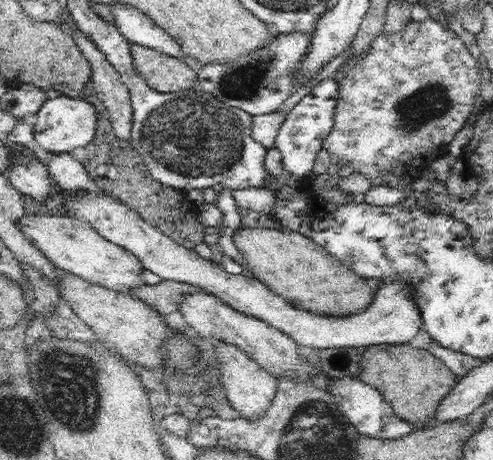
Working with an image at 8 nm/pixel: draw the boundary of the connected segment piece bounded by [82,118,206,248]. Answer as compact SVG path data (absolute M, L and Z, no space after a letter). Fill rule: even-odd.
M96 118L95 136L84 147L86 159L82 162L89 178L96 182L100 190L120 197L128 206L137 210L146 222L179 245L194 248L200 244L206 234L206 226L197 218L200 207L188 198L186 190L174 190L172 186L156 181L130 140L120 139L112 128L109 118Z

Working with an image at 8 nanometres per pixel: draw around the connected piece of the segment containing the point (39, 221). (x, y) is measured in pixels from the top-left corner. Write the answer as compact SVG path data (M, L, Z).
M24 213L16 220L16 228L20 231L20 235L24 237L24 240L32 244L32 247L36 247L36 250L44 255L44 258L48 259L56 269L60 269L62 272L68 271L77 274L84 280L88 280L88 283L95 283L104 286L106 289L120 292L128 292L128 289L145 284L143 280L144 268L142 268L140 261L134 255L128 254L128 251L124 251L122 247L101 237L89 222L78 221L67 214L57 216L52 214L28 215Z

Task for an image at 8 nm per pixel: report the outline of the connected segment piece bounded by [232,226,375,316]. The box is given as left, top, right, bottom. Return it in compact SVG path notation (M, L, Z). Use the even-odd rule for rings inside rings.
M241 226L234 234L232 240L240 258L246 262L248 272L256 277L275 294L283 296L298 308L304 308L314 314L346 316L362 312L375 297L375 293L368 285L368 280L358 276L340 259L322 248L314 239L290 229L274 228L248 228Z

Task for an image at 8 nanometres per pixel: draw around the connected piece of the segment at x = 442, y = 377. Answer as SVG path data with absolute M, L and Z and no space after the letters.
M384 343L360 348L357 362L360 367L358 378L377 388L404 420L428 420L436 402L456 384L456 375L442 360L434 357L428 349L413 348L410 343Z

